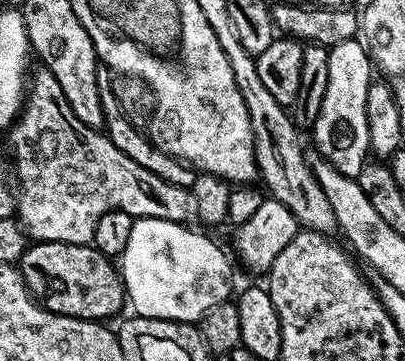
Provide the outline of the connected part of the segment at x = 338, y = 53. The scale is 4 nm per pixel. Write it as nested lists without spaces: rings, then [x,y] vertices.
[[[345,40],[345,44],[330,47],[327,52],[329,64],[329,88],[325,88],[325,100],[321,104],[321,116],[317,116],[313,133],[318,157],[333,164],[337,172],[346,178],[358,179],[361,168],[369,160],[369,124],[365,116],[365,100],[373,81],[371,57],[362,41]]]

